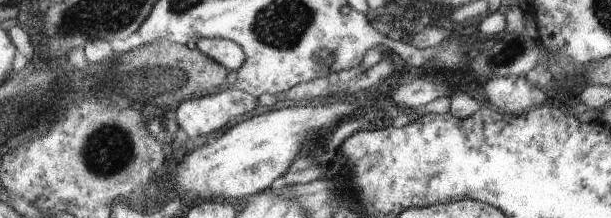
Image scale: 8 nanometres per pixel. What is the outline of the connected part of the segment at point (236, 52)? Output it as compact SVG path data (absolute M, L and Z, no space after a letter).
M200 38L196 46L204 55L214 59L216 63L224 65L230 71L238 71L246 63L246 53L236 41L218 38Z

